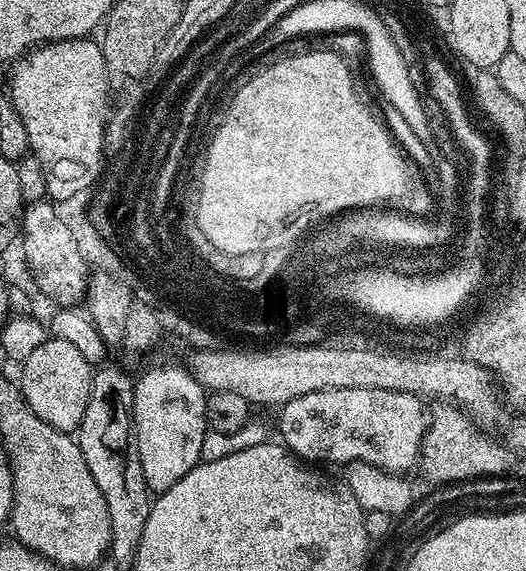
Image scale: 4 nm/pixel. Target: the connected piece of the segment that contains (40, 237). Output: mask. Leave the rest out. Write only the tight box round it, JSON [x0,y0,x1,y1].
[20,201,88,308]

